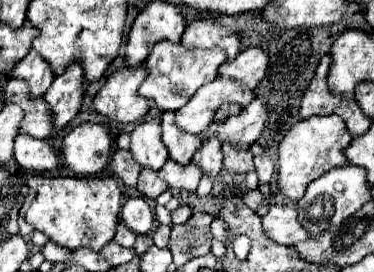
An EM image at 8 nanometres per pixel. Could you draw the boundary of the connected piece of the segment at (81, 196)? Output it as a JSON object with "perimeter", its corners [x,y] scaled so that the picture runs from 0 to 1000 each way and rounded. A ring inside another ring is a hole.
{"perimeter":[[[80,643],[70,680],[96,702],[96,732],[70,776],[70,813],[128,864],[144,893],[182,915],[246,908],[267,923],[305,871],[326,761],[326,702],[305,651]]]}

